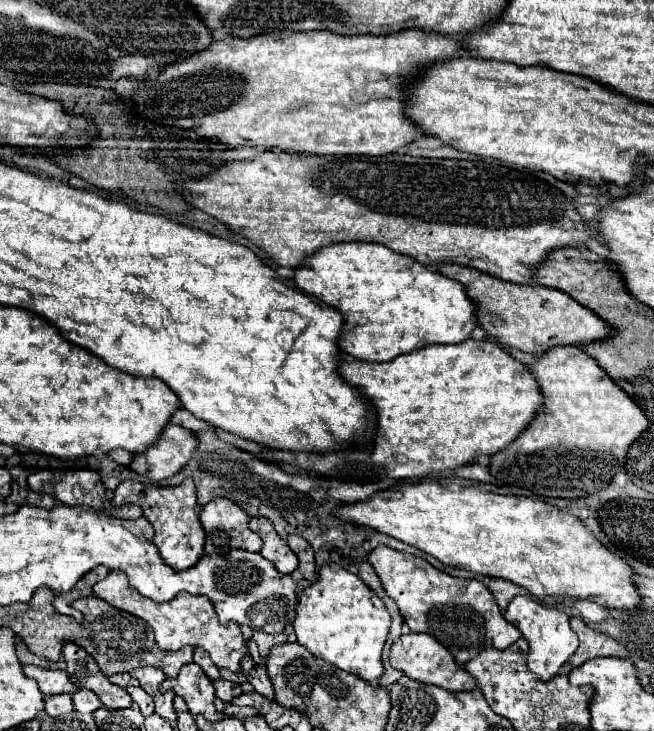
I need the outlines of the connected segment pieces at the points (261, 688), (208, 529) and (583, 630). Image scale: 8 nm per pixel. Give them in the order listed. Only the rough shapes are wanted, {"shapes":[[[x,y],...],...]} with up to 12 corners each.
{"shapes":[[[251,656],[241,660],[247,682],[271,700],[273,686],[265,668]],[[227,498],[205,504],[205,554],[261,552],[249,516]],[[571,618],[579,638],[577,652],[560,668],[568,674],[579,664],[599,658],[627,658],[629,652],[615,638]]]}

